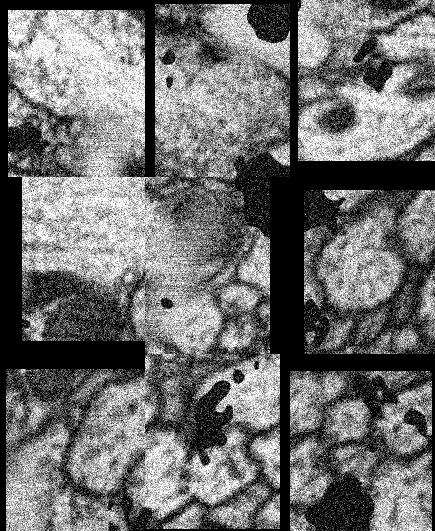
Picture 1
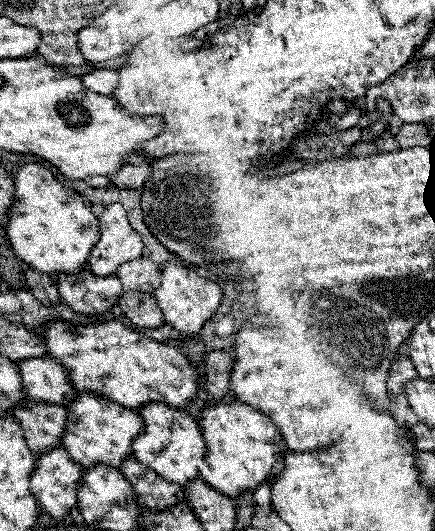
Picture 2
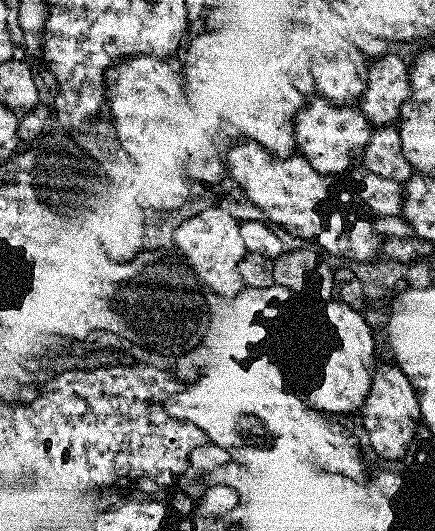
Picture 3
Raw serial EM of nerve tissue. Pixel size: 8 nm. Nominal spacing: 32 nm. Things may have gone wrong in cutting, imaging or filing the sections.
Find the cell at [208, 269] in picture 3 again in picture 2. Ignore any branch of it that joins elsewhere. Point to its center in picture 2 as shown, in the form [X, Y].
[186, 301]

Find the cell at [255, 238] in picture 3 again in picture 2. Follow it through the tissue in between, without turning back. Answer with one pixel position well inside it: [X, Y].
[147, 314]

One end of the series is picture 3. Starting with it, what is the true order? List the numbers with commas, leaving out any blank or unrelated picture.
3, 2, 1

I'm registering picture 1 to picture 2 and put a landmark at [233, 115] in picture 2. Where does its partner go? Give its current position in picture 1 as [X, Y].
[180, 125]

